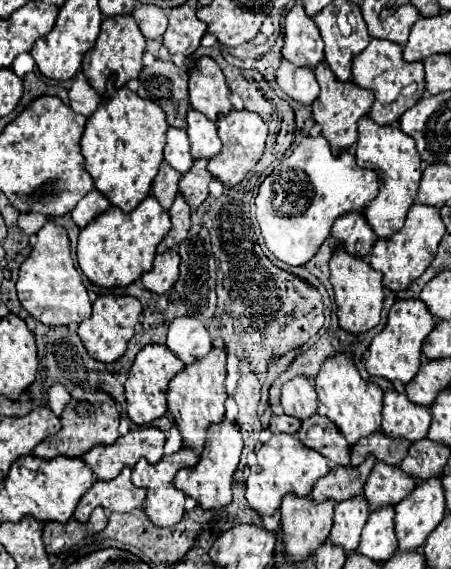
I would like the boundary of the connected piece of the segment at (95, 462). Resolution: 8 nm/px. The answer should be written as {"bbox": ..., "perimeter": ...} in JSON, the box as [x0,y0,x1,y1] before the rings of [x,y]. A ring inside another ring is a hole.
{"bbox":[82,425,164,481],"perimeter":[[[144,425],[130,429],[130,433],[118,437],[112,445],[94,445],[82,459],[98,479],[108,481],[114,479],[122,467],[134,467],[140,457],[146,457],[148,463],[158,463],[164,455],[162,449],[164,433],[158,427]]]}

